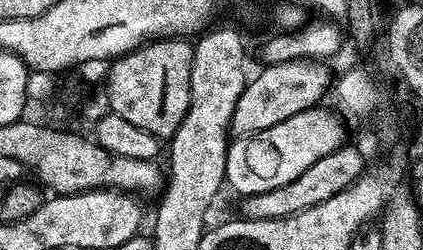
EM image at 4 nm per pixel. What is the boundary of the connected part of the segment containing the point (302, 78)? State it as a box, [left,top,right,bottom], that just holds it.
[230,58,333,137]

